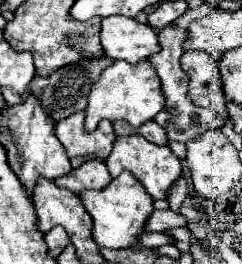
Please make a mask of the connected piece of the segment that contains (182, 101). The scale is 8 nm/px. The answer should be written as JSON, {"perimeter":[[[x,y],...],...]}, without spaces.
{"perimeter":[[[172,26],[164,28],[158,32],[158,42],[160,42],[160,52],[150,56],[150,62],[154,64],[160,82],[162,82],[162,94],[164,94],[164,108],[154,116],[154,122],[166,130],[168,140],[178,140],[178,142],[188,142],[194,140],[196,136],[202,136],[202,132],[212,130],[212,128],[222,128],[226,124],[224,118],[216,116],[208,108],[194,106],[194,102],[188,96],[188,76],[180,68],[180,56],[182,56],[182,42],[186,40],[186,30],[176,30]]]}

